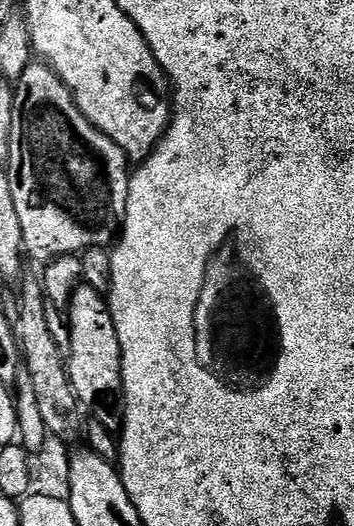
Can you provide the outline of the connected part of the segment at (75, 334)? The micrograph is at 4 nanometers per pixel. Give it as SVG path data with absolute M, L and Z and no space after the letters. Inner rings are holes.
M79 284L68 307L71 350L65 363L74 395L83 407L94 413L94 418L106 430L121 431L124 417L122 392L122 353L120 336L112 320L107 299L94 286Z

